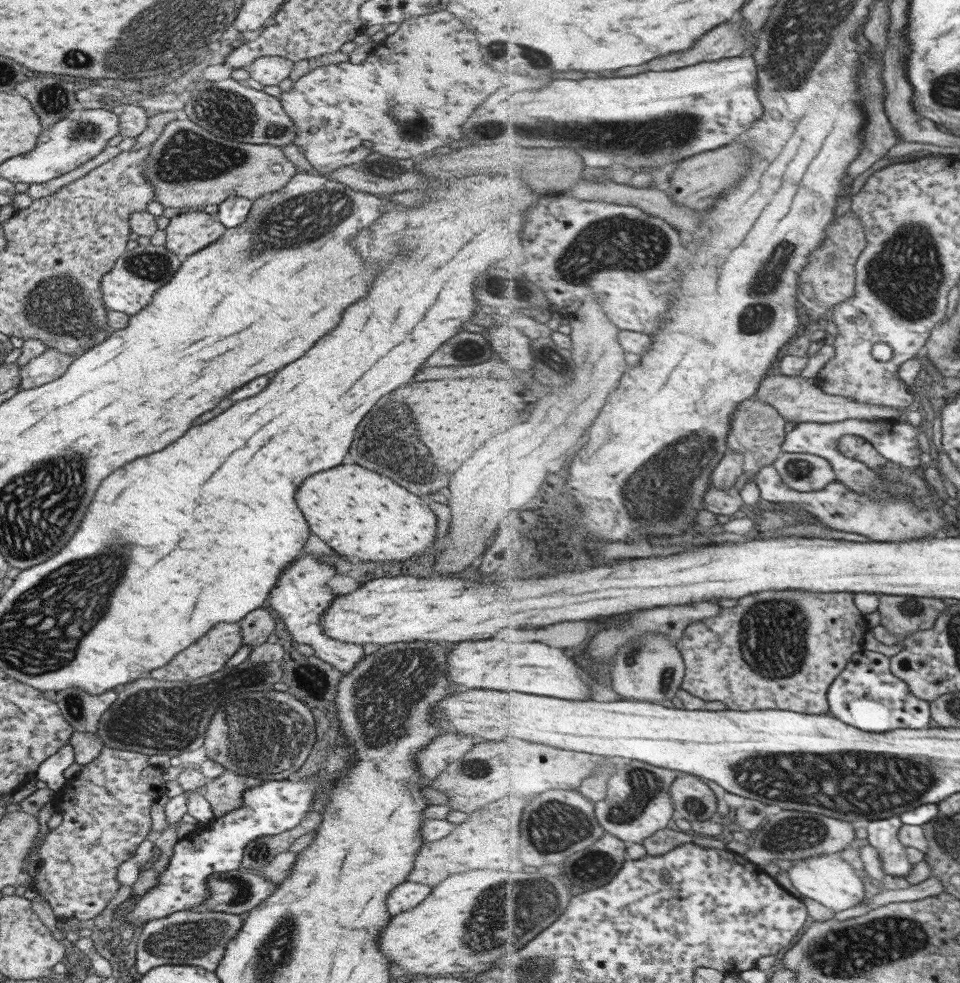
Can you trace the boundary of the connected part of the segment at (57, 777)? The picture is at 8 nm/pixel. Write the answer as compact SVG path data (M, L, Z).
M68 743L63 746L56 754L49 756L40 766L36 769L33 776L34 779L42 780L45 786L51 788L54 792L66 786L68 779L64 777L64 770L74 764L74 749Z

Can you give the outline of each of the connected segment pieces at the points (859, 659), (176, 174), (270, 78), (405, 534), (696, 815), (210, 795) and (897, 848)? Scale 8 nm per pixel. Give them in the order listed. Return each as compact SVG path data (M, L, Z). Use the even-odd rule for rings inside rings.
M863 651L855 654L845 672L831 686L830 714L868 732L884 733L897 728L927 729L933 726L931 701L914 695L912 686L893 673L892 665L892 657L882 653Z
M190 119L166 123L160 136L150 145L143 164L143 175L154 187L155 200L165 208L199 210L208 205L220 206L224 199L241 196L252 201L280 190L300 169L274 145L249 145L222 138L204 130Z
M266 55L256 58L246 70L256 82L266 85L278 85L284 78L290 77L294 62L281 56Z
M340 464L332 470L312 474L300 484L296 504L312 534L336 552L356 556L364 562L400 560L416 554L432 546L436 534L436 516L416 494L358 464Z
M686 773L673 784L672 797L678 816L696 822L696 820L715 819L718 812L716 792L697 774Z
M226 771L208 780L204 788L204 798L210 803L215 817L221 817L243 803L243 790L258 786L262 781L249 775L238 775Z
M902 816L869 821L867 843L878 850L887 875L908 876L916 863L910 858L909 848L900 842L900 828L904 826Z

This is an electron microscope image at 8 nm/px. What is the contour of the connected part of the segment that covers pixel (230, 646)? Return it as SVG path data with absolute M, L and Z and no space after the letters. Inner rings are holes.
M222 622L211 628L202 638L182 650L174 660L149 672L148 676L156 681L192 681L210 676L227 666L228 660L243 645L243 636L239 623Z

